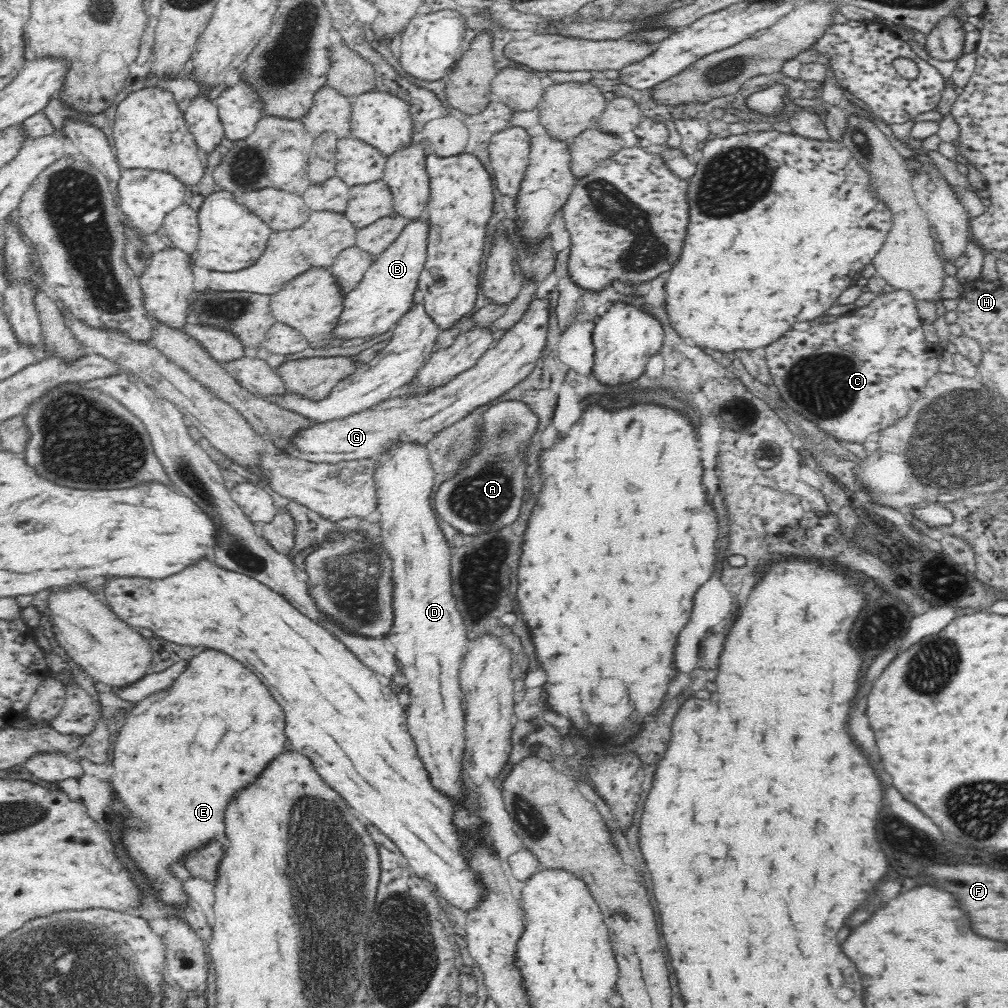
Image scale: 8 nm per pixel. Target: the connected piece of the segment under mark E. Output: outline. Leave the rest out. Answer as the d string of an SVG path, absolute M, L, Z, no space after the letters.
M197 650L192 656L192 660L188 662L186 670L176 678L176 684L173 683L169 688L150 694L150 696L134 704L130 711L127 712L124 724L118 733L114 746L114 755L110 762L114 764L114 774L112 774L110 783L113 790L116 790L120 802L126 806L126 812L130 814L124 821L124 850L128 850L128 856L136 862L138 870L142 870L150 878L150 886L156 890L158 900L162 900L168 906L180 906L180 904L186 902L187 893L182 886L183 881L172 874L172 864L180 862L182 856L188 854L190 850L196 850L196 848L204 846L204 842L210 842L210 840L214 840L218 836L224 837L224 808L226 808L228 800L240 788L248 786L248 782L254 782L256 776L260 774L260 770L264 770L264 766L268 766L268 762L272 758L276 758L276 754L284 752L284 746L286 746L284 726L286 726L284 724L284 712L270 698L270 690L262 684L262 680L256 674L252 674L248 668L244 668L240 662L236 662L234 658L228 658L228 654L224 654L220 650L202 650L202 652Z

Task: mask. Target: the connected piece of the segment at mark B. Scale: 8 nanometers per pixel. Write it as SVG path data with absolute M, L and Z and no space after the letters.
M424 218L408 222L400 238L392 240L383 254L374 257L362 280L344 295L343 309L333 334L345 340L378 334L388 336L399 319L410 310L420 272L426 262L426 244L428 222Z

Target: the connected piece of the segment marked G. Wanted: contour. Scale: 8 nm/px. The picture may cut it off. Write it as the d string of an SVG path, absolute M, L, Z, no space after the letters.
M537 299L529 304L528 310L523 314L514 326L510 326L506 333L500 338L495 347L488 349L484 356L481 356L476 364L462 374L450 379L442 386L436 386L426 392L413 392L407 395L400 395L395 398L382 400L380 404L374 404L370 408L356 412L346 418L340 418L328 422L310 424L300 428L291 439L293 454L299 455L302 460L310 463L340 463L343 461L354 461L368 458L377 458L391 444L397 441L416 442L422 445L427 444L440 430L448 428L450 424L458 422L464 416L468 416L472 410L479 406L488 404L491 400L502 396L513 386L522 382L528 374L534 370L540 354L546 345L546 331L548 324L548 299Z

